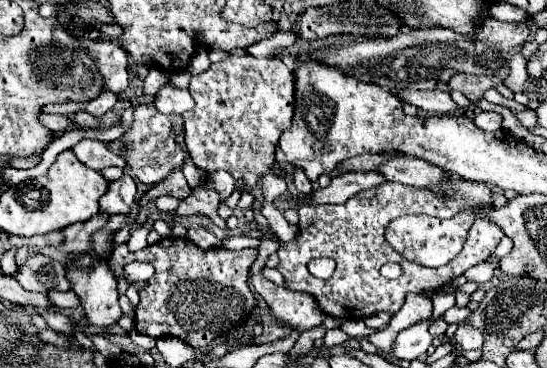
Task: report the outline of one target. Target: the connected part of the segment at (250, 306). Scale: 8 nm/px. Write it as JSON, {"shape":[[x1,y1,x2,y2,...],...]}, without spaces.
{"shape":[[165,237,137,253,129,253,127,245,119,245,109,259,117,281,125,277,123,267,133,259,155,267,155,275,139,289,141,303,135,309,135,329,149,337,179,337,193,349,203,351,215,337,245,325,247,317,259,307,247,283,249,265,257,259,257,249,229,251,225,247,215,247,203,251,195,243,179,237]]}

